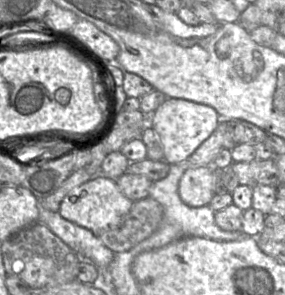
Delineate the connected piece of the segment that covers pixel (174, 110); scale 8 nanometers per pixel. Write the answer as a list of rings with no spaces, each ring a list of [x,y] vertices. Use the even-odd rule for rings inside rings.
[[[167,98],[148,117],[149,126],[154,129],[163,148],[163,160],[169,165],[184,163],[195,150],[215,131],[220,116],[210,106]]]

